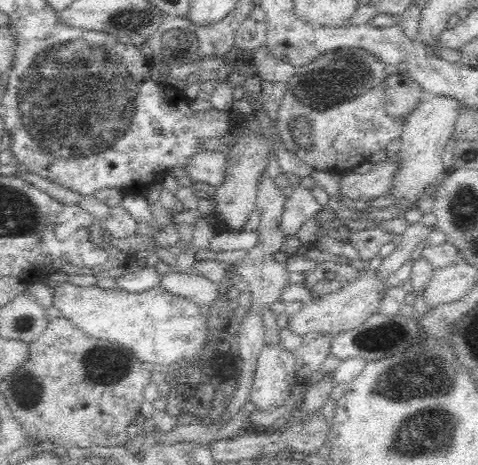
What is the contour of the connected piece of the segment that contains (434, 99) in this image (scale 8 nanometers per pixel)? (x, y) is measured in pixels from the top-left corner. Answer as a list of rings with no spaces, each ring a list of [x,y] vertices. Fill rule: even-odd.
[[[425,92],[417,102],[416,106],[403,121],[400,136],[400,174],[394,184],[394,195],[397,204],[410,204],[415,201],[424,187],[443,176],[442,152],[448,147],[451,136],[453,136],[458,123],[462,108],[460,101],[449,94],[431,94]]]

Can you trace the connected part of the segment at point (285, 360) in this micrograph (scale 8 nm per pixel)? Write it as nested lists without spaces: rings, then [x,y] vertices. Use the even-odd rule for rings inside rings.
[[[266,345],[256,357],[250,385],[250,400],[260,411],[282,404],[297,381],[293,352]]]

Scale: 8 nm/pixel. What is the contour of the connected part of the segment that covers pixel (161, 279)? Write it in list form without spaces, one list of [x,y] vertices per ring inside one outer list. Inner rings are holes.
[[[162,272],[157,276],[157,284],[166,292],[189,298],[206,309],[212,301],[221,297],[221,288],[212,284],[204,275],[185,272]]]

